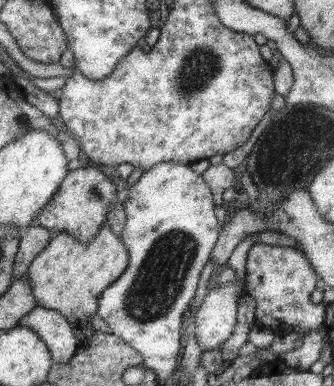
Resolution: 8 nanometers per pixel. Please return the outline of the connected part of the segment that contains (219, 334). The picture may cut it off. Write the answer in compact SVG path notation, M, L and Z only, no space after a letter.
M242 278L226 282L221 286L210 286L209 292L203 297L202 303L197 307L195 317L195 339L202 351L220 347L232 334L236 322L236 303L238 298L245 294L245 283Z

